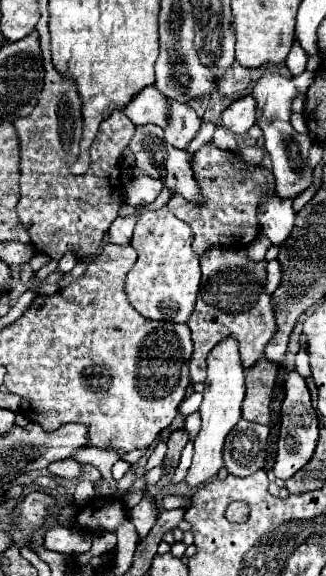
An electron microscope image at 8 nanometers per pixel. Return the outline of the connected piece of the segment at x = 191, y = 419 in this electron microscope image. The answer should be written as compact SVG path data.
M199 411L190 414L185 421L185 430L191 441L195 439L201 427L201 417Z

